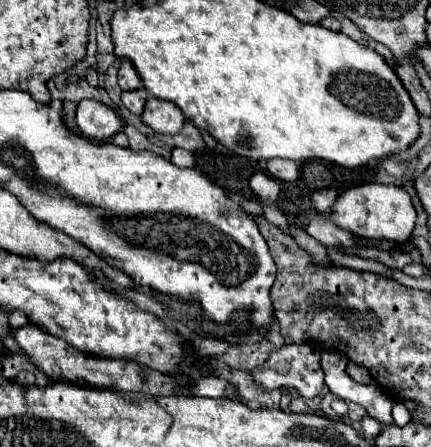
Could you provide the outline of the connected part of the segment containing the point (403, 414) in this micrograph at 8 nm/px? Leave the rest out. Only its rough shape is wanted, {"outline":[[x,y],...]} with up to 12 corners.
{"outline":[[394,403],[392,417],[398,427],[410,421],[410,411],[402,403]]}

